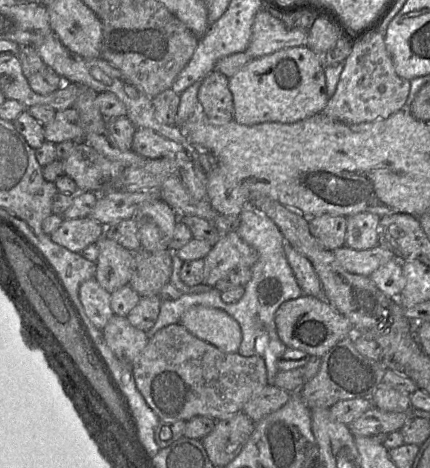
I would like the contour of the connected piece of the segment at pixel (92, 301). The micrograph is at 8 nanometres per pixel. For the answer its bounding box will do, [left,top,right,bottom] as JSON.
[80,278,113,330]

